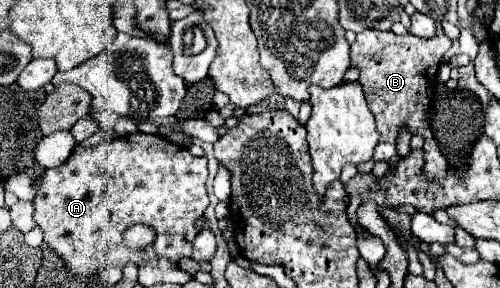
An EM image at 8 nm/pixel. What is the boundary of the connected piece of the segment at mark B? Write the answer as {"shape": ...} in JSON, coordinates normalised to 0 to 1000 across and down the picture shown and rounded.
{"shape":[[[722,108],[714,115],[710,149],[702,156],[702,226],[714,226],[722,240],[718,288],[726,302],[734,365],[750,406],[754,455],[762,469],[762,497],[750,510],[746,552],[754,559],[782,559],[782,545],[794,538],[790,490],[802,434],[818,434],[826,462],[838,462],[850,476],[850,608],[858,622],[890,615],[894,559],[882,538],[866,462],[854,434],[854,399],[862,378],[866,309],[870,309],[870,260],[882,219],[886,184],[902,163],[902,135],[890,128],[886,108],[874,108],[866,135],[842,135],[822,115],[814,122],[790,122],[786,108]]]}

